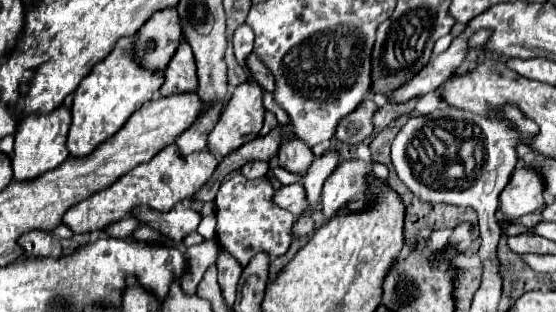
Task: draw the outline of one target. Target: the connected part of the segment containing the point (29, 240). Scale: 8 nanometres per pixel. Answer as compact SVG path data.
M40 230L28 232L18 240L18 244L24 248L26 256L40 256L40 258L62 256L62 248L52 242L50 232L40 232Z

